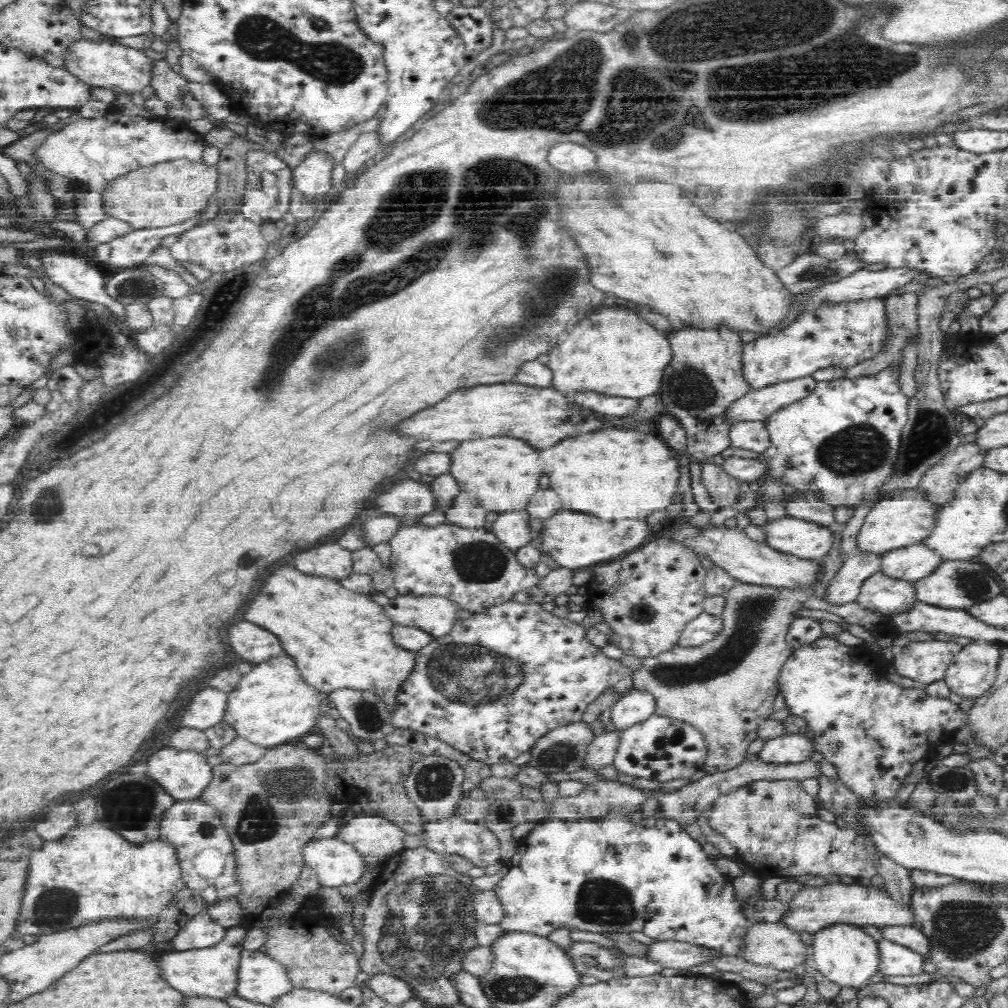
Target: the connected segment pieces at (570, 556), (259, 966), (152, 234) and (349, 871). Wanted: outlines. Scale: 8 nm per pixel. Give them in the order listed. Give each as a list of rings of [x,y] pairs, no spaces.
[[[560,510],[556,516],[544,519],[542,545],[544,545],[544,552],[552,554],[558,566],[580,568],[624,557],[658,537],[659,530],[645,519],[607,521],[580,511]]]
[[[246,949],[240,962],[240,997],[272,1005],[278,998],[294,993],[288,968],[268,953]]]
[[[163,227],[133,228],[131,232],[128,232],[128,234],[118,236],[118,238],[114,238],[114,240],[110,240],[110,242],[108,242],[111,248],[108,265],[112,265],[112,267],[118,267],[120,269],[130,269],[132,267],[142,266],[148,256],[152,256],[154,252],[158,252],[158,250],[163,247],[162,240],[164,240],[164,238],[166,238],[166,232],[164,232]]]
[[[336,837],[312,839],[304,848],[304,862],[314,869],[321,886],[350,886],[366,872],[364,855]]]

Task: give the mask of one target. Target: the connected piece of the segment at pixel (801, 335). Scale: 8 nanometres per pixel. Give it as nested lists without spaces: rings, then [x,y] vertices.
[[[886,298],[852,299],[835,303],[832,303],[832,299],[824,299],[813,309],[797,315],[786,328],[743,344],[744,375],[755,389],[812,375],[826,368],[850,370],[890,351],[894,340],[895,334],[890,331],[886,313]]]

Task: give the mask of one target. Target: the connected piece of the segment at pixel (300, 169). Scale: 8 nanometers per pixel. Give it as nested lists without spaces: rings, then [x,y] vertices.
[[[312,149],[292,172],[296,177],[296,187],[306,193],[311,201],[322,198],[332,186],[336,166],[338,162],[330,152]]]

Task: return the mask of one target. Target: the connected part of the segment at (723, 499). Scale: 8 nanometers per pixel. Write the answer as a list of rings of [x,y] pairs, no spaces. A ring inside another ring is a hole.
[[[714,463],[702,466],[703,485],[715,504],[722,507],[734,506],[742,500],[740,485],[742,481],[732,476]]]

